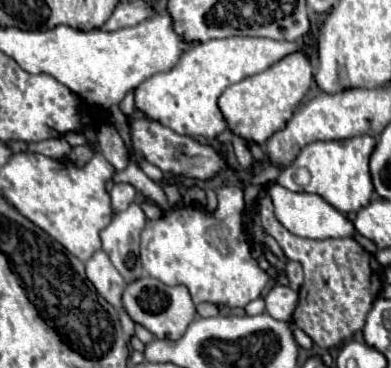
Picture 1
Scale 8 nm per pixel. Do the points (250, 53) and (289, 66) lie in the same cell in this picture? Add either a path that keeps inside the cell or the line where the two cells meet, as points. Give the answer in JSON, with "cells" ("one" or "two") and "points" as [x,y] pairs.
{"cells":"two","points":[[242,80],[269,69],[272,65],[275,65],[278,61],[292,53],[302,52],[306,54],[306,57],[312,59]]}

